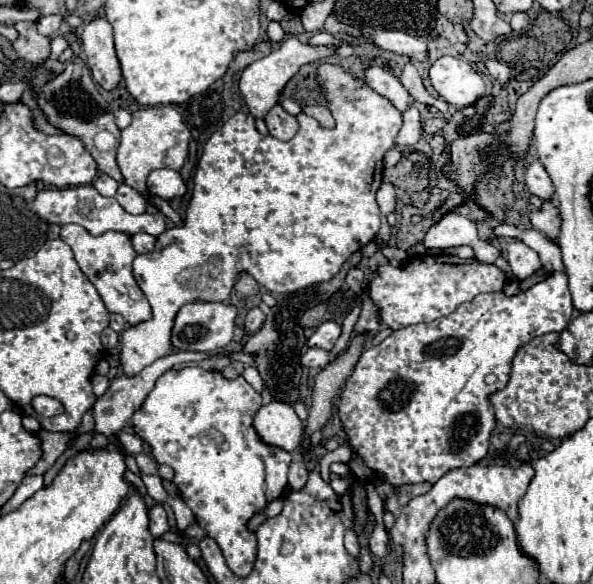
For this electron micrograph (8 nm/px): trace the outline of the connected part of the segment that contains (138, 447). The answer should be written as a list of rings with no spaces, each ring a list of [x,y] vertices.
[[[122,431],[119,440],[131,454],[138,454],[144,449],[144,442],[136,434]]]

